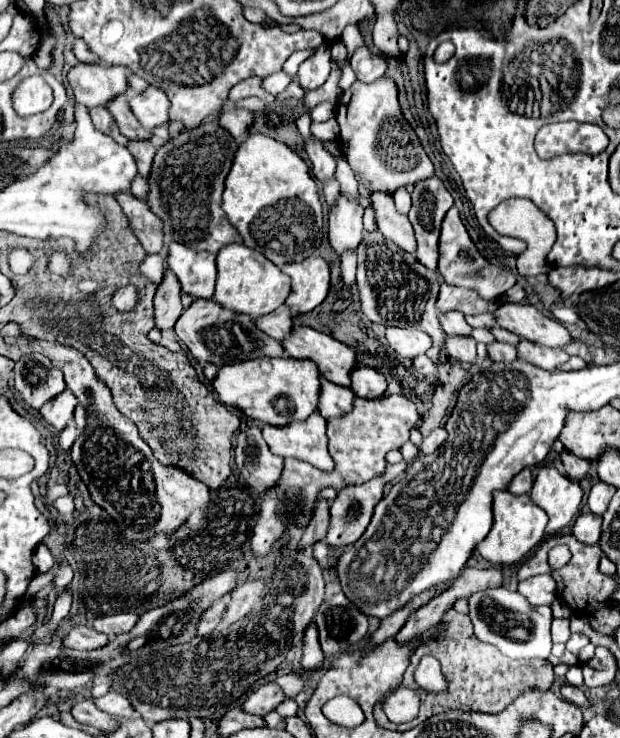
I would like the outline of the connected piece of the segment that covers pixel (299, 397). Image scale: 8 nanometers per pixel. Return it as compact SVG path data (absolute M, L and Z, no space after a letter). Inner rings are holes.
M255 358L245 362L225 364L213 388L219 394L219 400L225 406L239 408L245 416L271 424L271 426L287 426L293 420L305 420L313 412L317 412L319 404L319 370L311 360L295 360L295 358Z

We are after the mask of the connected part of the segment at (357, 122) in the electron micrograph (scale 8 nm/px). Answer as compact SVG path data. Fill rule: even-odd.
M383 76L371 84L355 82L339 98L337 122L341 126L341 150L353 170L367 178L371 192L381 190L391 194L399 186L413 186L415 182L433 176L431 160L401 112L393 78Z

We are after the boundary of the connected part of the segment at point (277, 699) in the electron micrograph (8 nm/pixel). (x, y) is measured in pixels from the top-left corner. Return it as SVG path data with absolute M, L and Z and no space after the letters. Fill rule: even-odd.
M269 682L269 684L263 684L261 688L257 688L255 692L251 692L247 696L247 700L243 702L243 708L249 712L249 714L257 714L257 716L265 716L267 712L275 710L283 700L287 700L289 696L275 684L275 682Z

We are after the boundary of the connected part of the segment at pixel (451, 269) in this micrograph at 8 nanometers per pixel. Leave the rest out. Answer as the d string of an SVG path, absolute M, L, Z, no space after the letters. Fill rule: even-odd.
M453 206L445 215L441 225L439 237L439 274L445 280L445 284L451 286L463 286L463 288L471 288L475 290L481 298L485 300L497 300L501 298L511 286L515 286L515 276L511 272L501 272L497 266L489 264L475 248L475 244L471 242L469 234L461 221L458 209Z

